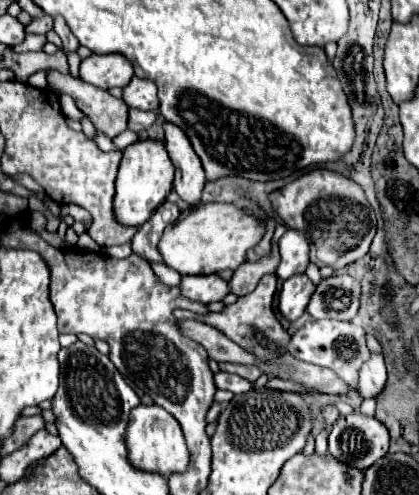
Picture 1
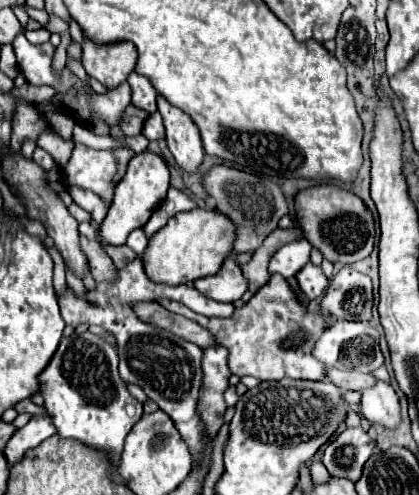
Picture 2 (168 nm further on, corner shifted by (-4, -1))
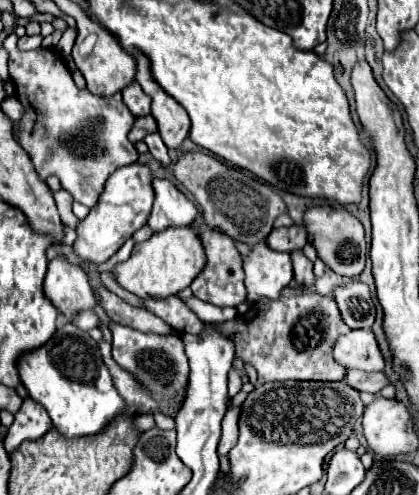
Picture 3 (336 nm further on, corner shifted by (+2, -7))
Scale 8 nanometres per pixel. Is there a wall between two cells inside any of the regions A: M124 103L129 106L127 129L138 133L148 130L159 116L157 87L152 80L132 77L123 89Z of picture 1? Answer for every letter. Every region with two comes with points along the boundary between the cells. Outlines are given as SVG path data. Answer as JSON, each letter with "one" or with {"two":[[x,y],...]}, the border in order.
{"A":{"two":[[129,108],[136,107],[143,110],[158,111]]}}

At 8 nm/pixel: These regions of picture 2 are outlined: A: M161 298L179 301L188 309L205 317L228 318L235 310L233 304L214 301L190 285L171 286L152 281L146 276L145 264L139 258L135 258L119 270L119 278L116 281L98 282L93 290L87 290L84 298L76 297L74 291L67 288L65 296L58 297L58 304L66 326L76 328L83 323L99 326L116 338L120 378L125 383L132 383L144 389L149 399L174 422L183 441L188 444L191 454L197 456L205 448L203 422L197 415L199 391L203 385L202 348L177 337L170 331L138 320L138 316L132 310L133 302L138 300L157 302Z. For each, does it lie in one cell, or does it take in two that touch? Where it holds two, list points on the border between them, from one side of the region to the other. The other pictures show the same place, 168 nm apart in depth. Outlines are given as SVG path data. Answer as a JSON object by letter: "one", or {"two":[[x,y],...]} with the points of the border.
{"A":"one"}

